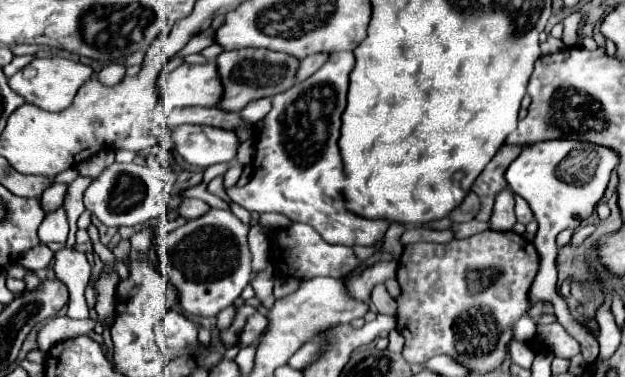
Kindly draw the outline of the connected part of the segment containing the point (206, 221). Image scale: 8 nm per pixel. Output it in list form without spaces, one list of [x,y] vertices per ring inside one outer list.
[[[209,209],[205,215],[187,221],[185,225],[173,229],[165,241],[157,249],[159,269],[167,283],[171,283],[179,291],[179,305],[185,313],[195,317],[215,317],[225,307],[233,305],[239,299],[245,285],[251,281],[251,253],[247,247],[247,233],[249,225],[241,223],[231,211],[223,209]]]

